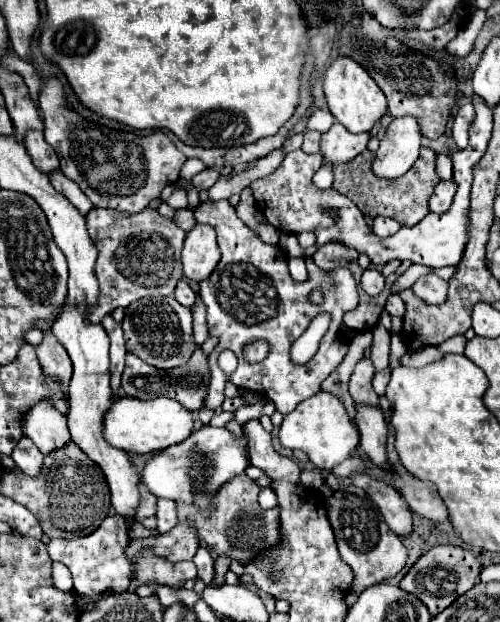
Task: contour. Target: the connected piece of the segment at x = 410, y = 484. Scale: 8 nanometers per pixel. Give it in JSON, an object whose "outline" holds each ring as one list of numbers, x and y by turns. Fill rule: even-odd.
{"outline":[[351,457,351,459,345,459,343,463,335,465,335,467,331,469,331,473,337,475,337,477,343,477,343,479,351,479,353,475,365,473,365,475,369,475,371,479,381,481,381,483,393,487,393,489,395,489,395,491,397,491,397,493,409,503,409,507,413,509,413,513,417,513,417,515,421,515,421,517,425,517,425,519,431,519,431,521,435,521,435,523,441,523,441,521,445,523,445,521,449,521,449,519,447,519,447,507,445,507,443,499,439,497,437,487,435,487,433,483,429,483,429,481,421,481,421,479,413,477,413,475,407,473,407,471,401,473,401,469,395,469,395,467,389,465,389,463,385,463,385,465,379,467,379,465,371,463,371,461,363,461,363,459,359,459,359,457]]}

